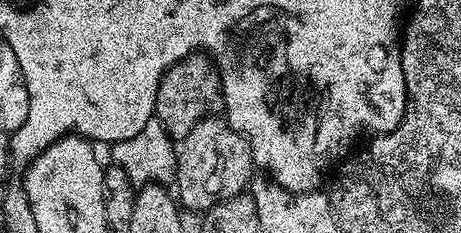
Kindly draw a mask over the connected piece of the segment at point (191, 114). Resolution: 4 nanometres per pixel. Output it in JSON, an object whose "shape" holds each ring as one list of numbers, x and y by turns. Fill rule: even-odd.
{"shape":[[195,52,184,56,172,64,162,75,156,88,156,104,153,117,170,134,171,138,181,140,200,124,200,120,217,115,222,105,222,75,209,54]]}

